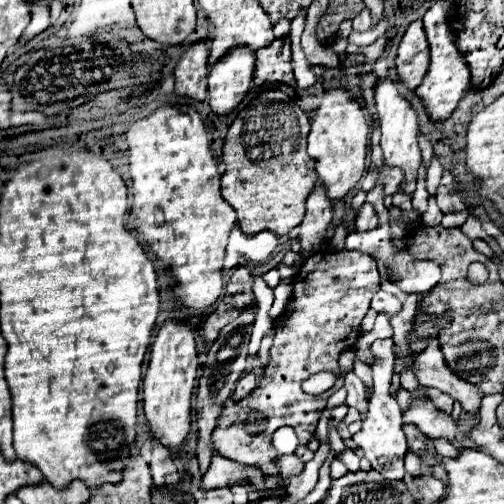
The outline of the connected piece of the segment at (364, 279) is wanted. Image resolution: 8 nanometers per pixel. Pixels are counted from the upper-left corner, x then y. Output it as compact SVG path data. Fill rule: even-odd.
M338 251L338 253L316 253L316 257L312 259L312 265L308 263L298 275L296 275L298 281L294 281L294 293L292 293L292 299L284 311L284 315L280 317L280 321L276 321L276 337L274 337L274 345L270 347L270 363L268 363L268 369L262 377L262 381L259 382L257 387L250 394L239 402L235 402L230 406L224 406L222 413L218 418L218 427L212 431L212 443L216 447L216 451L224 457L230 457L234 461L240 461L240 463L246 463L246 465L256 465L264 471L264 475L268 477L267 484L264 489L257 490L252 489L249 493L249 502L259 502L260 499L264 499L268 496L269 490L277 487L278 469L274 465L274 457L279 457L280 454L276 453L276 449L272 447L272 434L280 427L290 426L295 428L297 425L312 424L312 431L300 431L300 443L306 445L308 439L315 437L315 430L317 423L320 419L322 409L326 407L326 399L342 387L342 379L338 379L338 383L328 389L326 393L320 393L320 395L308 395L300 389L302 381L308 379L310 375L314 373L320 373L320 371L330 371L334 373L336 377L340 377L340 367L338 367L338 355L352 347L352 343L356 341L356 337L360 335L360 321L362 317L366 315L366 311L370 309L370 299L374 297L374 293L380 289L380 275L378 275L378 269L376 269L376 261L360 251ZM312 411L312 422L304 420L305 415ZM235 419L255 419L254 422L247 422L244 427L240 423L234 423Z

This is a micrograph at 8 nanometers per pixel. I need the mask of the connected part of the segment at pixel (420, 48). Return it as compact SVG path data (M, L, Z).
M422 19L410 23L406 33L402 35L398 57L396 57L396 67L398 67L400 79L406 81L410 89L416 89L422 83L430 67L430 47L426 41Z

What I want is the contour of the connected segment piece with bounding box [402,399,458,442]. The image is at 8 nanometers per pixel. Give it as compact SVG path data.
M412 399L410 407L402 411L404 423L414 423L424 435L432 439L444 438L452 442L458 423L451 415L438 411L430 399Z

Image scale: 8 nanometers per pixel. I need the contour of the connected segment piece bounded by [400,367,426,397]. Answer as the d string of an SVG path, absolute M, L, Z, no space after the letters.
M404 367L404 369L402 369L402 373L400 373L400 383L402 383L404 389L412 391L412 397L426 397L424 393L418 393L420 383L418 383L418 379L416 379L416 375L414 375L414 371L412 371L410 367Z

